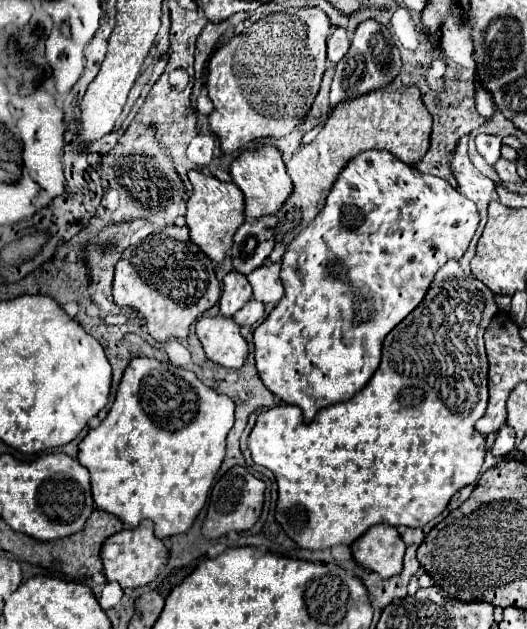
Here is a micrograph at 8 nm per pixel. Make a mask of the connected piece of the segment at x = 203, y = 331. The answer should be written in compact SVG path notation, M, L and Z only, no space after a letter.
M200 318L196 322L196 336L202 342L206 356L224 368L236 370L248 356L248 344L240 336L240 326L232 318Z

